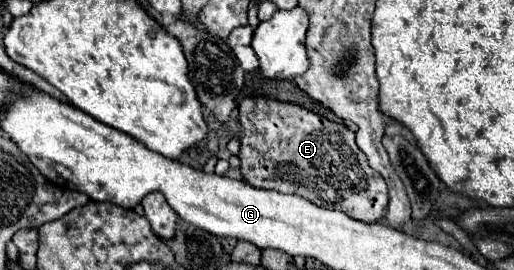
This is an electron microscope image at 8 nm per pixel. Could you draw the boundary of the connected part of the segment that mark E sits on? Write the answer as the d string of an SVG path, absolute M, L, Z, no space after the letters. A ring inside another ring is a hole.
M245 97L239 101L239 123L241 123L241 175L253 187L275 189L279 193L297 193L303 199L321 205L333 207L351 215L363 223L377 223L385 217L387 211L387 183L383 181L373 167L369 167L365 153L355 143L355 133L345 125L335 123L315 111L309 111L297 103L277 101L269 97Z

